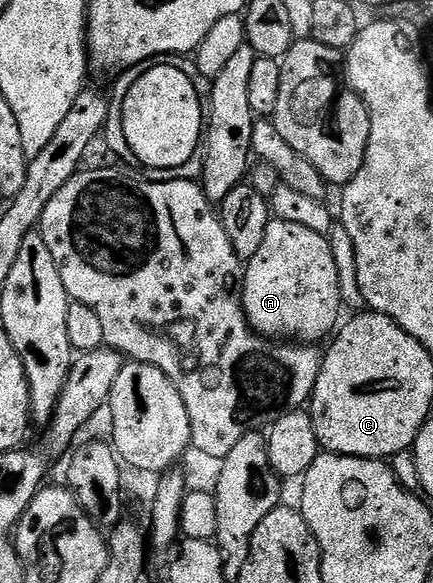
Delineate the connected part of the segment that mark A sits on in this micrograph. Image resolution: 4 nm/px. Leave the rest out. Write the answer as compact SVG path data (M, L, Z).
M271 218L260 250L247 260L243 272L242 306L251 325L263 335L295 333L306 343L325 342L339 328L338 316L344 311L329 238L297 223Z

